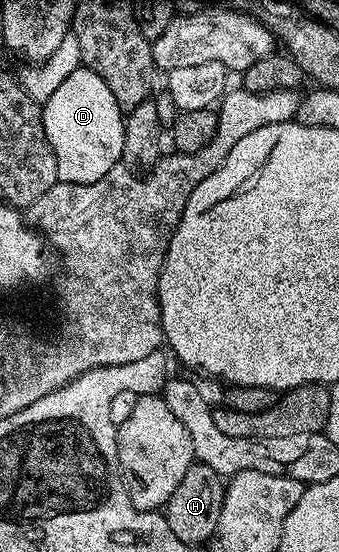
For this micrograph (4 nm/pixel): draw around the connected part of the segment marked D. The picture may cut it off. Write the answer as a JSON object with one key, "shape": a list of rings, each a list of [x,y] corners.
{"shape":[[[80,66],[51,93],[51,97],[45,104],[41,112],[43,125],[45,126],[45,136],[51,145],[51,149],[57,158],[57,178],[62,183],[94,183],[102,179],[110,169],[118,166],[122,162],[123,153],[123,133],[125,132],[125,120],[121,107],[115,101],[115,96],[111,94],[111,89],[107,89],[107,81],[99,77],[87,66]]]}

